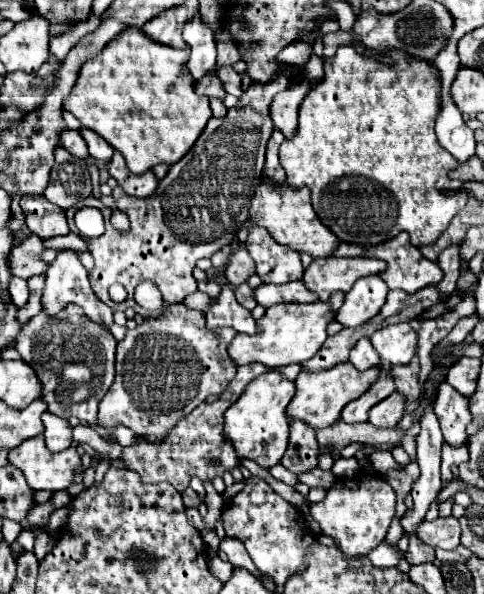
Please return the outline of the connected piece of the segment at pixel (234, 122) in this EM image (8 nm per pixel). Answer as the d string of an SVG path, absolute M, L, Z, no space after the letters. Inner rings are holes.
M278 76L268 84L250 84L240 102L228 110L224 122L210 118L202 136L196 140L192 150L174 166L170 166L166 178L158 184L152 198L134 198L128 194L112 194L116 208L126 212L130 218L130 232L120 234L110 224L112 210L104 206L94 196L79 200L65 214L70 231L78 236L74 215L83 207L98 208L106 220L106 232L96 238L82 240L88 244L88 252L94 258L94 268L90 270L90 282L96 296L112 308L108 298L108 288L112 284L122 284L132 298L134 288L150 280L154 282L162 296L164 306L180 304L188 294L196 292L196 280L192 270L196 260L210 258L220 248L232 244L242 222L248 220L250 198L254 196L254 186L262 180L266 142L274 130L268 108L272 98L290 86L288 76Z

